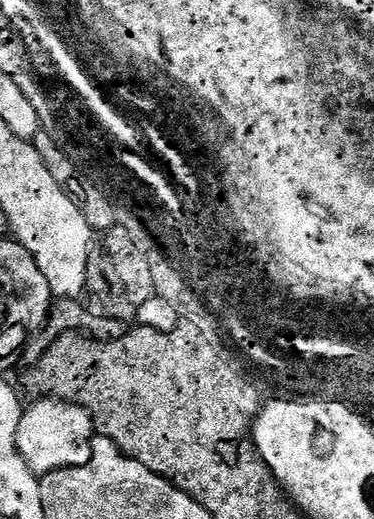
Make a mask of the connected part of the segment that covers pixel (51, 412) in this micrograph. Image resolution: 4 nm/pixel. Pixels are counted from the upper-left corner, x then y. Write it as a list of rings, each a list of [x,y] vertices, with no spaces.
[[[50,397],[30,402],[21,412],[17,448],[23,461],[27,461],[33,474],[38,477],[58,471],[61,467],[87,465],[93,458],[94,442],[93,416],[77,403]]]

